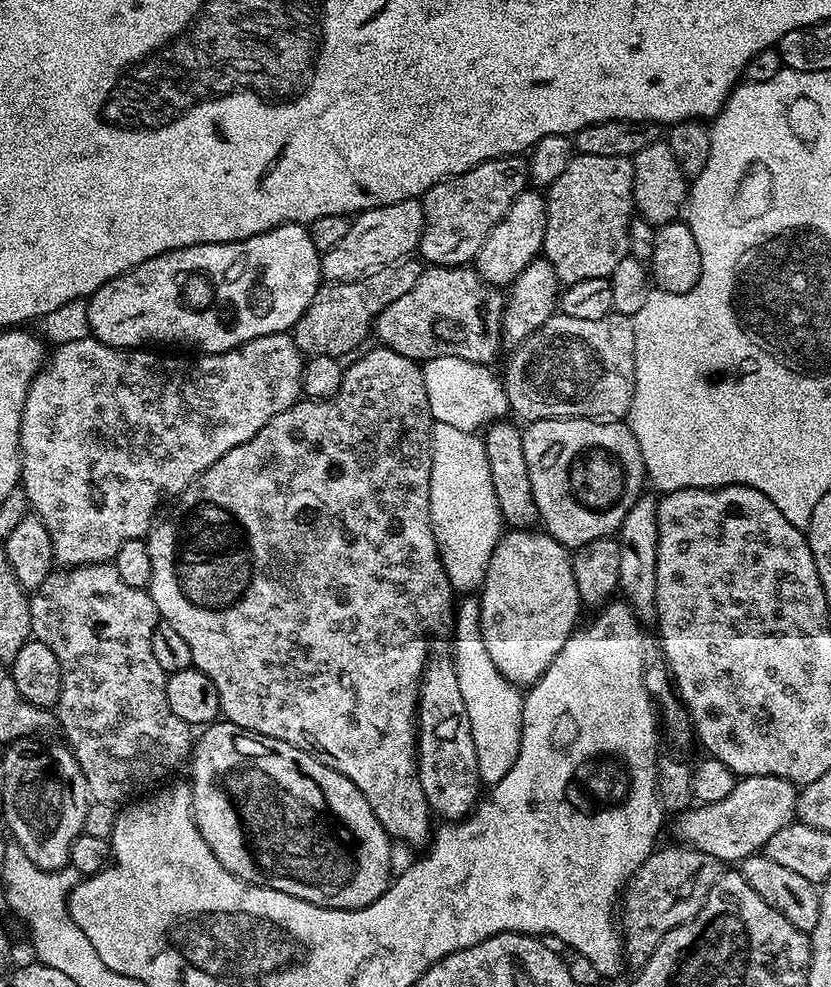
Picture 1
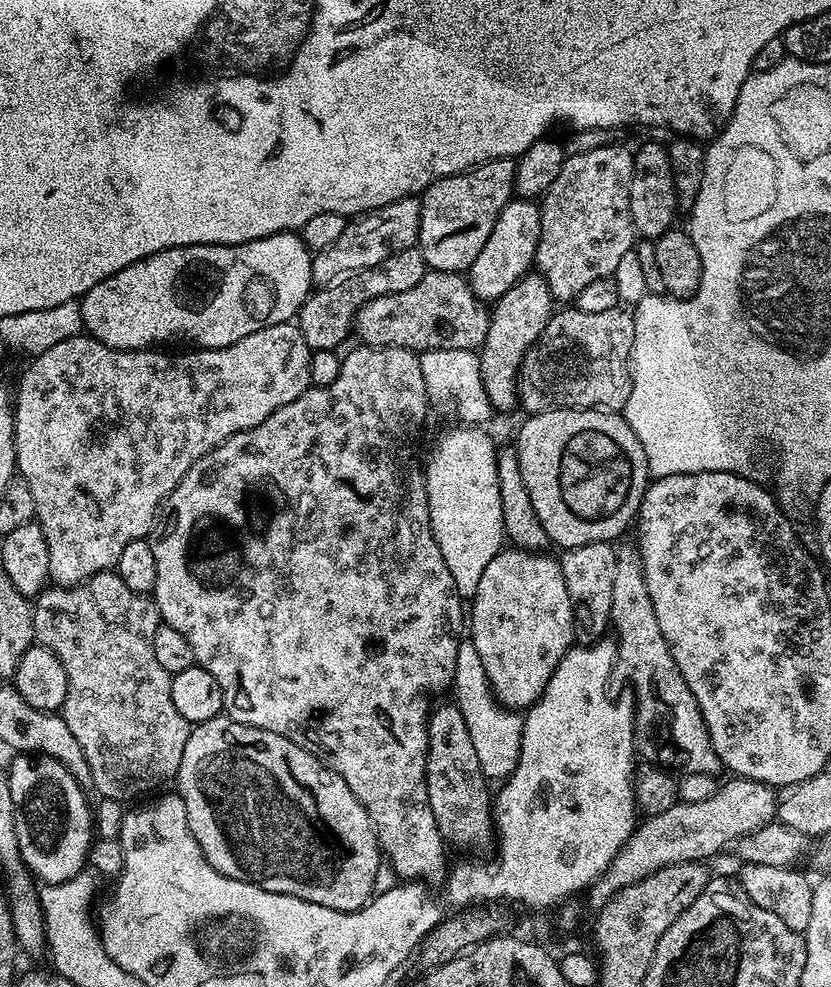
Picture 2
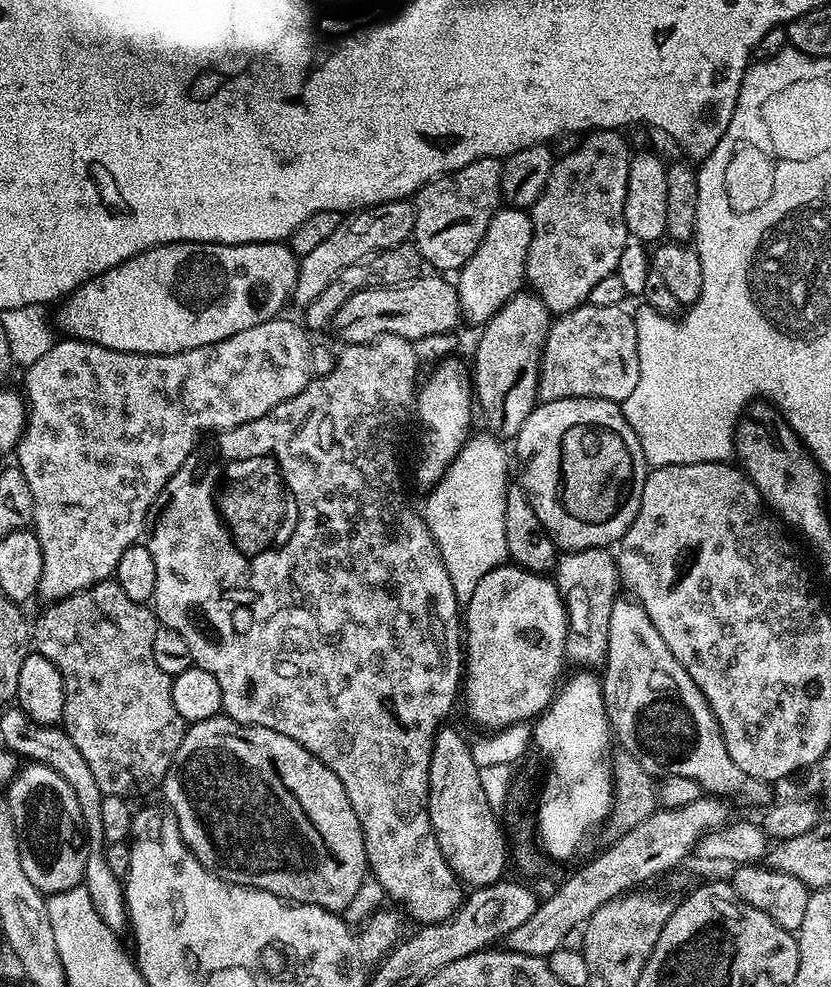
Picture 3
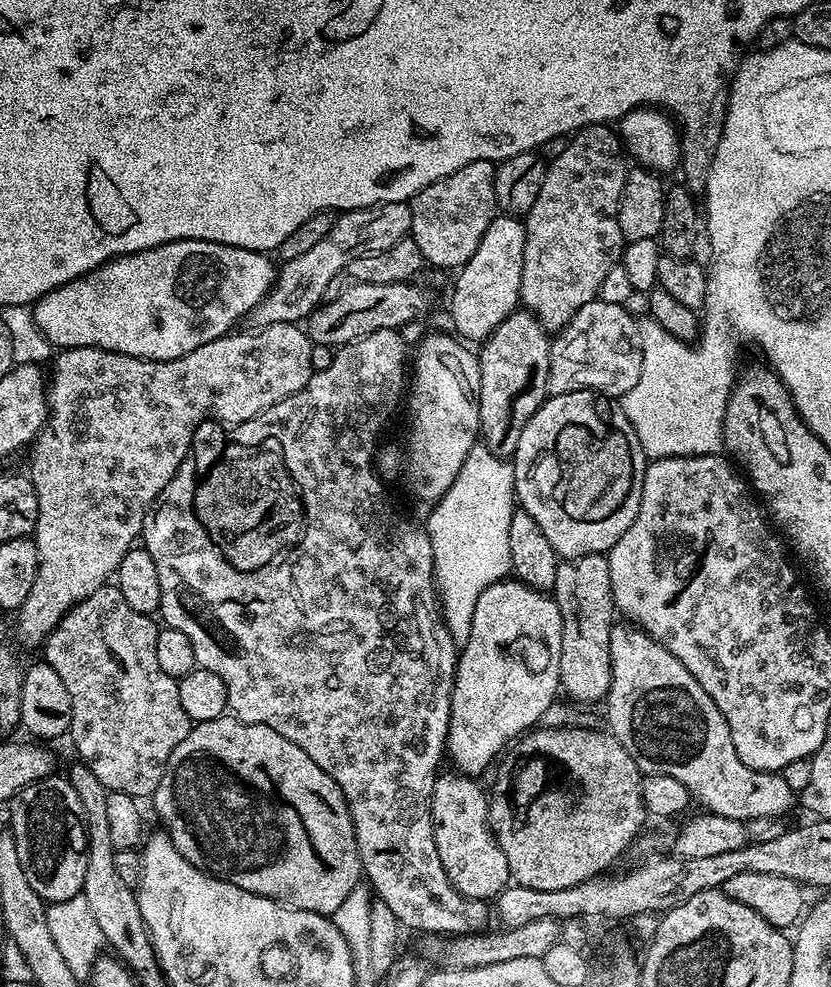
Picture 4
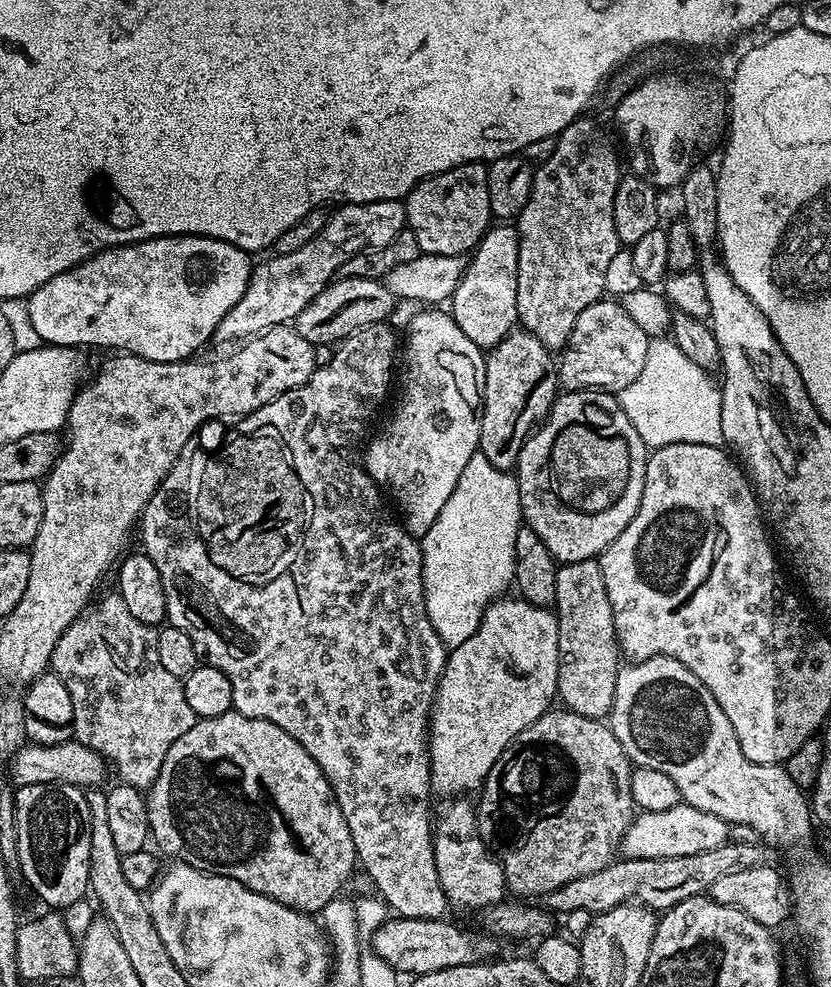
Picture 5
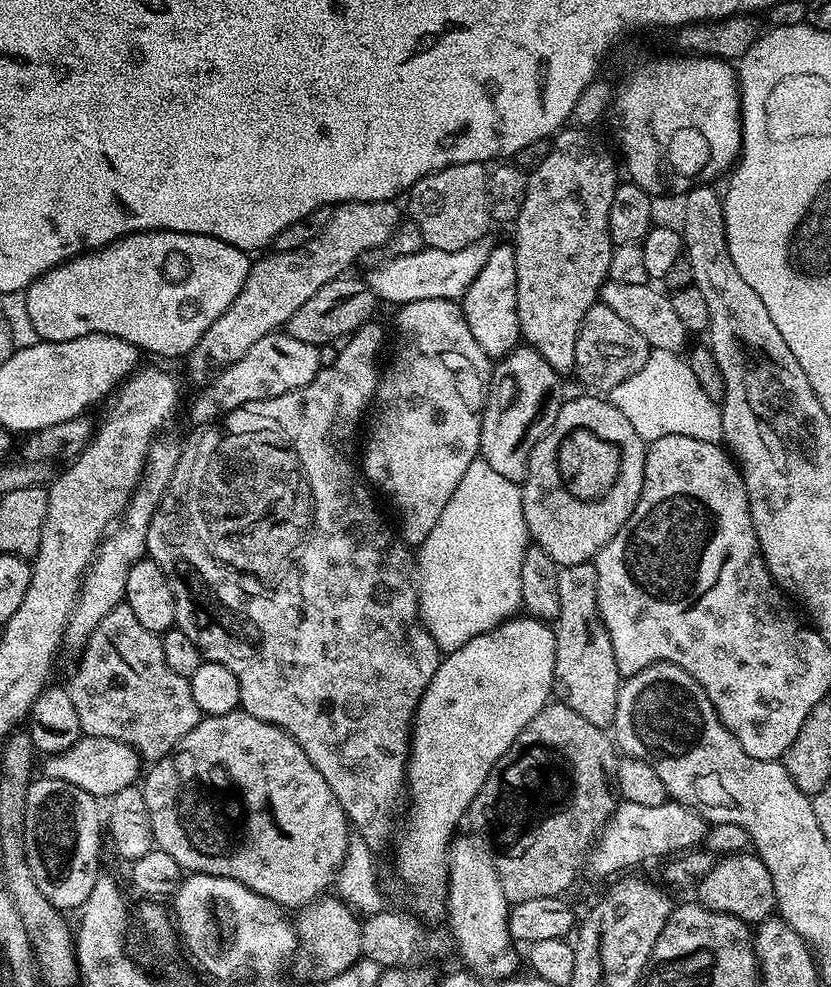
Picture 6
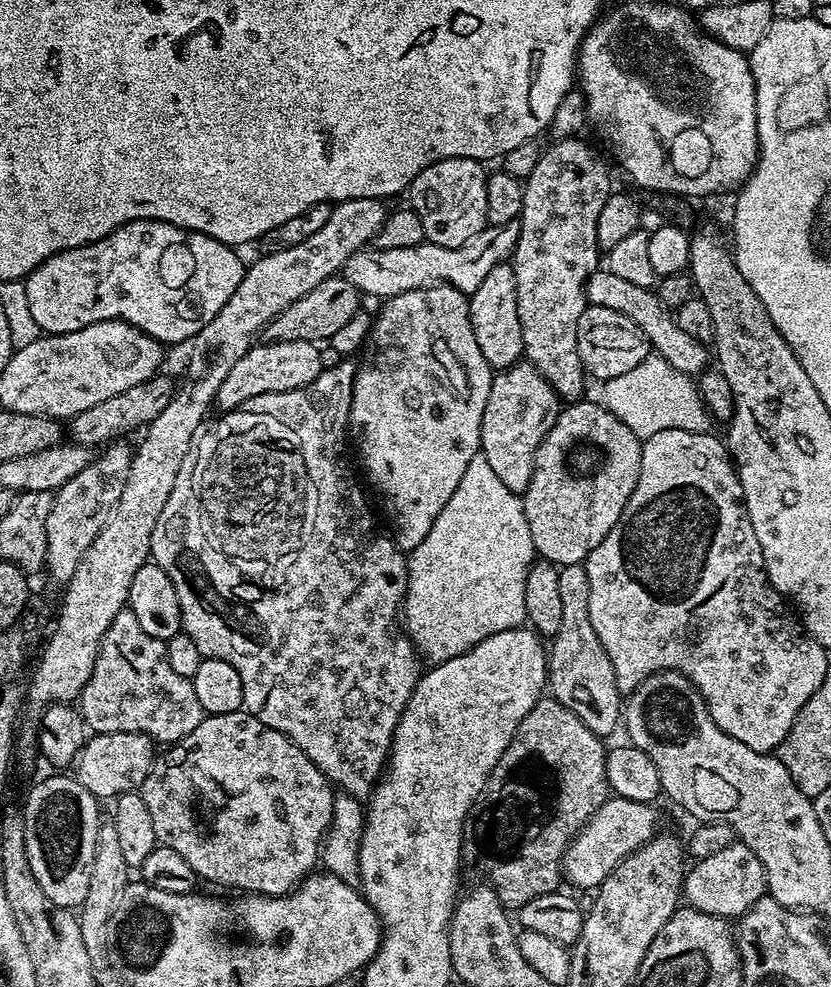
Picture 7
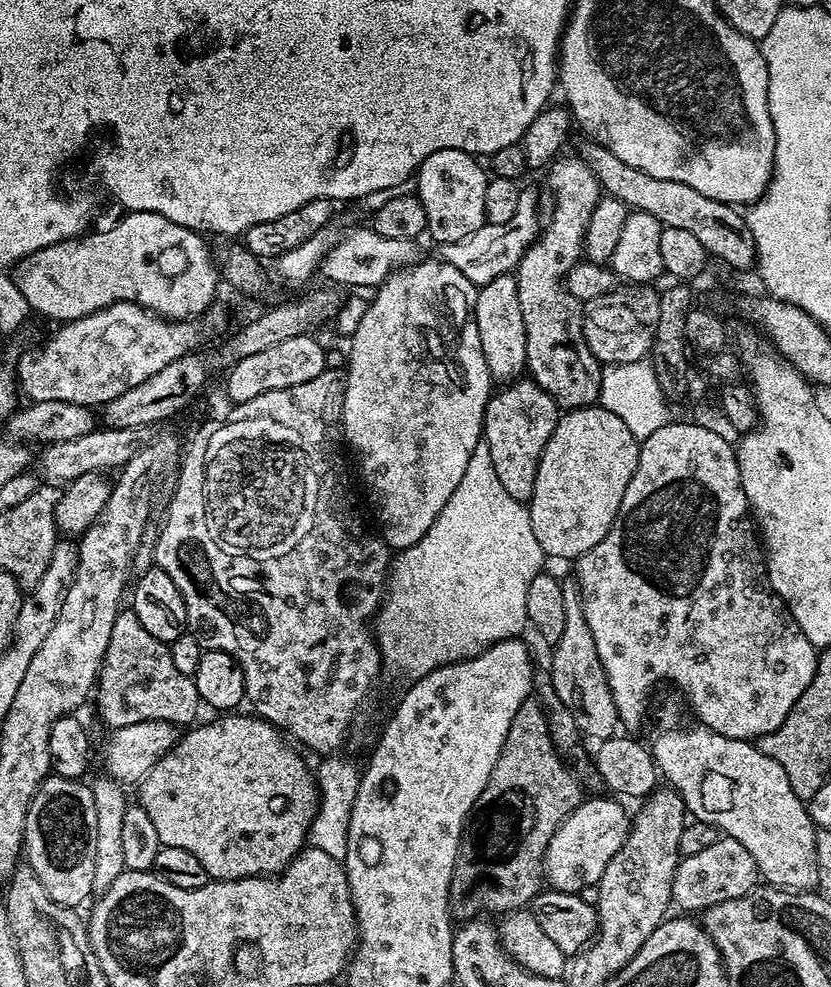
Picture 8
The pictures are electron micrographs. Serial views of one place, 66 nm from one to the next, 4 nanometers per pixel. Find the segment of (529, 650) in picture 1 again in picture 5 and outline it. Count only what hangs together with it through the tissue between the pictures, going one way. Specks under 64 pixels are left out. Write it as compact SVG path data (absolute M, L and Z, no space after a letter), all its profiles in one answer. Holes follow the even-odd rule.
M519 598L508 599L494 600L484 609L478 630L470 634L462 646L451 649L444 664L428 730L432 790L437 797L456 798L461 794L475 793L483 785L506 746L518 738L526 726L549 711L557 699L556 683L560 661L557 615L552 608L539 608Z

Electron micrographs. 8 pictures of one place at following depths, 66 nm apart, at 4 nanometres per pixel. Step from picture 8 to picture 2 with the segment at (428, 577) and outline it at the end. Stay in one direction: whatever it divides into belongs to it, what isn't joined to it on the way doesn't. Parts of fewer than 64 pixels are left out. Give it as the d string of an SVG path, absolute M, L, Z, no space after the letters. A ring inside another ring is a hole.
M458 426L452 428L436 444L432 457L426 460L426 494L430 510L430 526L434 538L438 542L438 550L442 550L442 558L446 558L446 566L450 566L450 574L454 574L454 586L458 586L461 597L470 598L478 590L478 581L482 578L482 570L502 551L506 544L504 527L502 526L502 497L498 494L498 466L496 465L497 441L494 442L480 426Z

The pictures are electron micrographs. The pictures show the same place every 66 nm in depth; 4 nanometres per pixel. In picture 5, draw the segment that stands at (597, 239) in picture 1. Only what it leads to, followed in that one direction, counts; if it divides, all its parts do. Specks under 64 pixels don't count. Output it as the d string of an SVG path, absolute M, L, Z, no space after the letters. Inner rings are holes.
M581 118L574 121L573 124L562 129L559 136L556 137L557 149L544 164L535 169L530 198L526 202L522 214L518 217L520 234L520 245L518 246L518 324L523 331L534 334L534 338L538 338L538 342L542 342L542 346L546 346L550 350L564 349L574 330L574 322L578 322L578 314L582 314L582 310L586 310L586 306L590 306L595 300L601 299L605 295L606 270L610 267L614 254L622 251L618 230L614 230L614 194L618 190L622 175L620 160L616 157L616 148L612 145L611 138L594 121L588 119Z

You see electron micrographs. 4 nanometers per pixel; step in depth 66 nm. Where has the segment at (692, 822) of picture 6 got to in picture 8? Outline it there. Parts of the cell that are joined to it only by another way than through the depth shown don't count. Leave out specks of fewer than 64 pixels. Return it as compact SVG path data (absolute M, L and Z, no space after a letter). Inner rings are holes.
M604 794L581 799L579 806L554 830L544 855L544 878L549 889L578 893L584 886L599 885L610 858L622 850L622 842L628 837L630 812L619 802Z

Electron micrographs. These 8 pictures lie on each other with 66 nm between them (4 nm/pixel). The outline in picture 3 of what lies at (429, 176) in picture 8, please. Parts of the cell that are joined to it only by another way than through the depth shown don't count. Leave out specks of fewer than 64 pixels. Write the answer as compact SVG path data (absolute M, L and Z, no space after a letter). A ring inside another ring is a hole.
M491 156L470 162L462 170L451 172L448 176L439 176L437 180L430 181L427 186L416 193L414 197L416 221L412 235L420 255L429 265L433 264L436 267L433 269L444 274L455 273L470 259L474 250L478 250L478 246L486 234L486 226L490 226L490 218L494 218L494 214L499 212L502 207L501 182L502 163L497 157Z

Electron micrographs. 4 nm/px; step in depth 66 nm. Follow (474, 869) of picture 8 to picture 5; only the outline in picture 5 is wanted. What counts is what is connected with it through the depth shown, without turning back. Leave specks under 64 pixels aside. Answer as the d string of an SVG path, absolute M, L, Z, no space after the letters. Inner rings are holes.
M549 710L540 716L533 724L526 726L518 738L514 738L506 746L506 750L494 762L490 774L484 779L482 787L479 789L480 804L475 805L476 821L478 830L484 843L494 853L500 865L504 867L504 882L509 893L517 892L517 897L532 898L537 896L543 898L548 893L558 890L558 886L566 886L566 882L574 882L574 878L586 878L586 874L594 874L602 870L607 864L611 864L617 855L620 839L626 834L634 815L634 805L630 794L630 778L632 777L633 763L628 755L622 750L622 742L612 732L611 727L603 719L591 720L577 712L567 710Z

